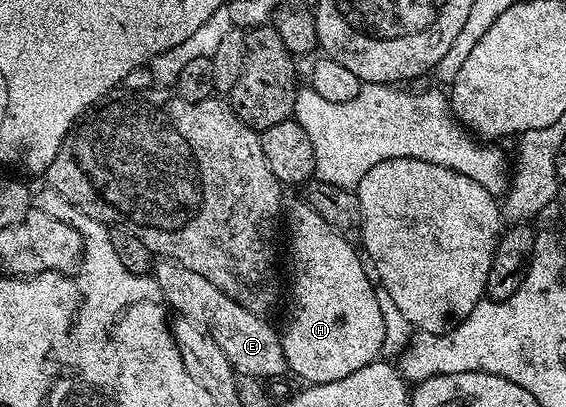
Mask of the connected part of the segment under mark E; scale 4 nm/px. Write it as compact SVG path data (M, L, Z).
M159 261L154 264L153 277L159 286L162 302L176 316L196 323L207 332L217 345L221 345L221 353L235 368L239 375L252 375L254 379L270 381L278 375L287 375L289 368L283 352L283 341L278 330L274 331L262 315L255 315L249 309L237 305L213 281L205 281L201 273L193 273L193 269L185 269L174 261Z

